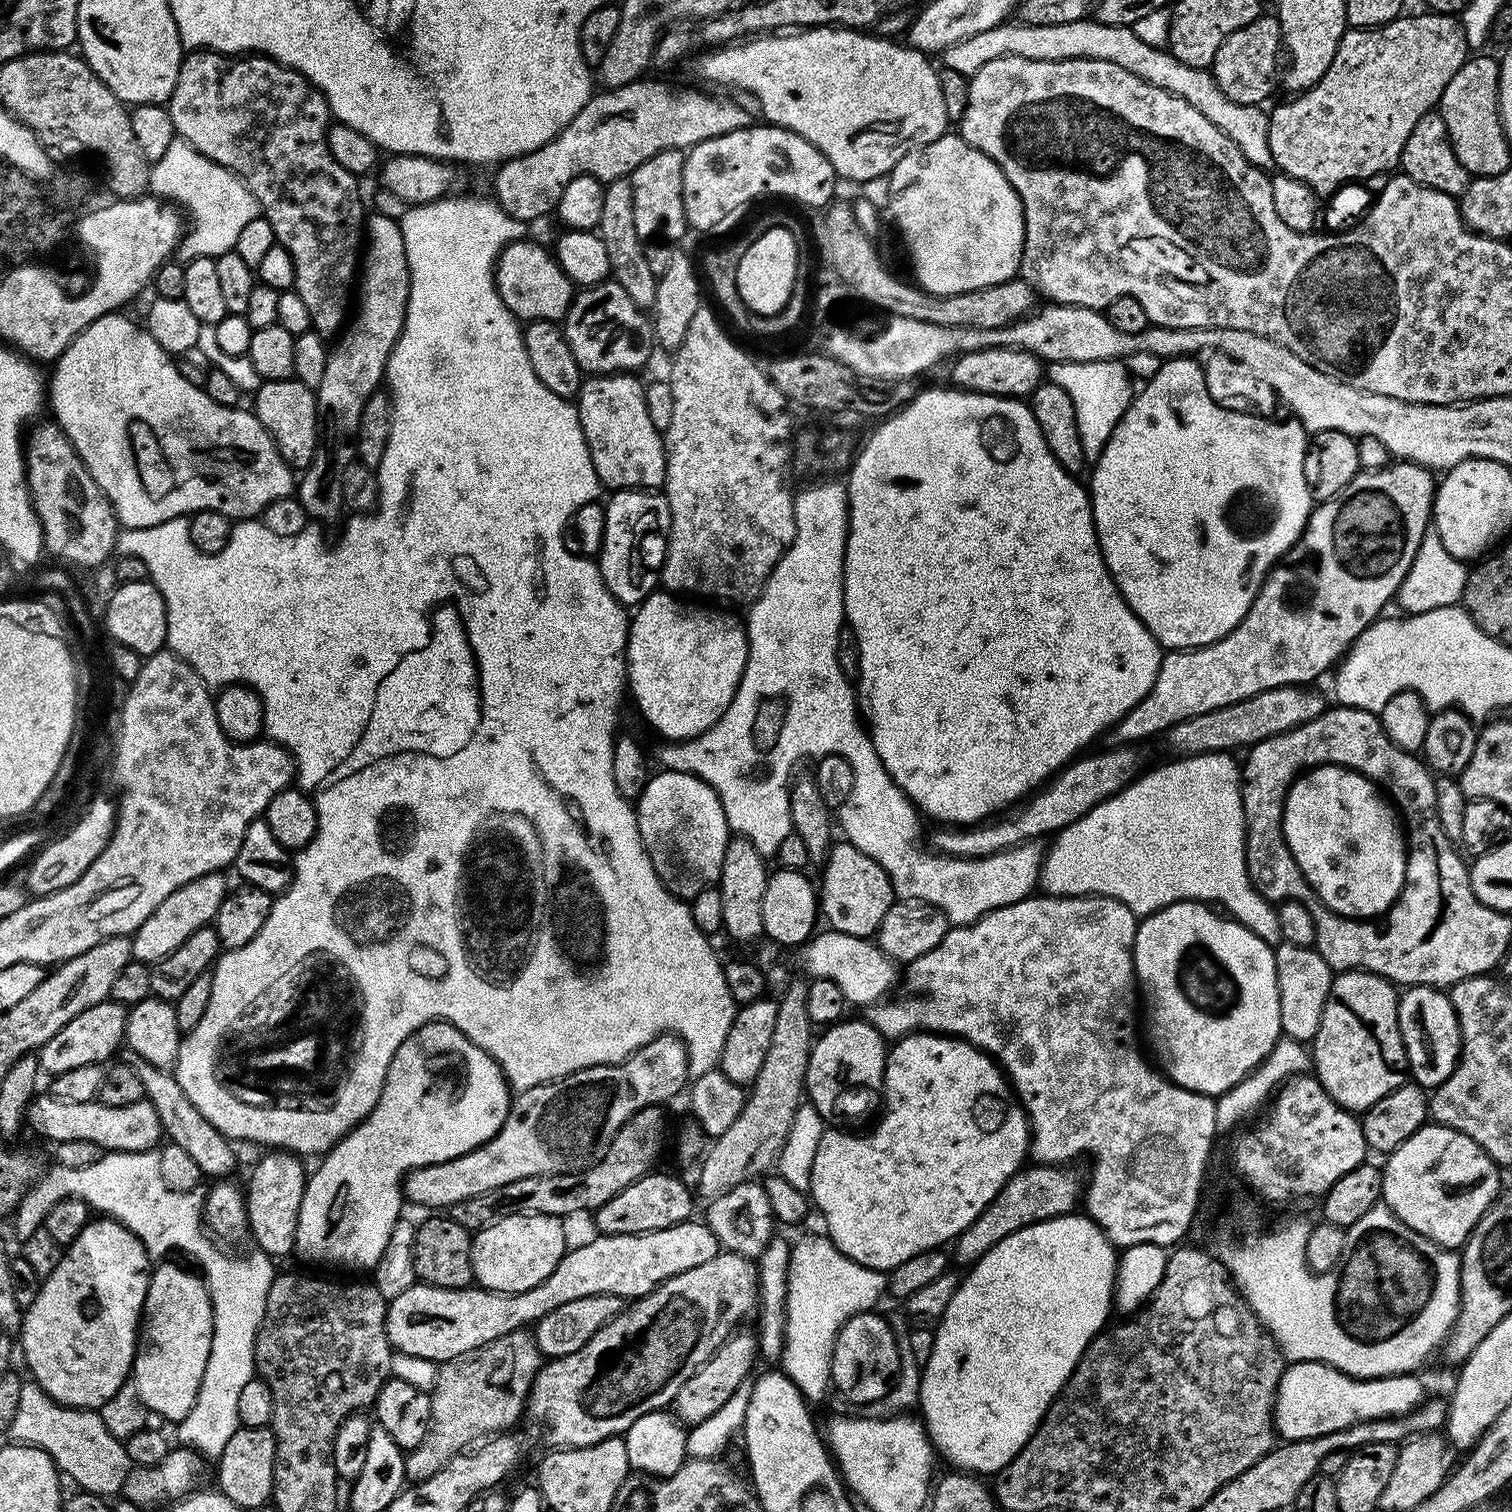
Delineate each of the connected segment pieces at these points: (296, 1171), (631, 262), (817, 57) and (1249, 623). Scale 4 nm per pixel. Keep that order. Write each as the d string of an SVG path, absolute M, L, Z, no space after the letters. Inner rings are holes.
M268 1150L265 1156L252 1168L252 1177L246 1183L246 1199L248 1201L248 1230L251 1239L256 1239L255 1247L265 1252L269 1258L293 1255L298 1230L298 1214L302 1206L302 1194L306 1183L305 1161L287 1150Z
M631 179L609 180L604 184L602 194L602 218L598 235L602 246L606 246L606 258L610 258L611 279L615 280L626 294L641 308L651 309L656 297L657 276L650 274L650 266L644 253L645 241L634 227L634 190Z
M825 26L823 28L806 28L803 30L792 30L787 34L760 34L755 38L745 39L743 42L732 42L727 46L720 46L717 52L708 52L705 56L697 55L696 72L704 80L712 84L721 84L724 88L737 88L740 92L749 92L754 99L760 103L760 112L765 116L769 125L785 128L791 132L798 133L806 142L814 145L825 158L830 166L836 171L837 177L844 180L876 180L887 177L898 162L908 152L915 148L926 146L934 142L939 136L949 131L950 121L946 114L946 105L942 102L942 86L938 86L939 71L934 67L927 55L918 49L909 47L907 43L895 44L897 41L892 38L885 38L883 35L867 36L869 33L864 30L853 30L847 26Z
M1392 462L1389 463L1387 468L1362 470L1337 496L1317 503L1313 507L1312 513L1308 516L1308 524L1298 538L1298 542L1264 579L1263 586L1258 590L1258 594L1254 598L1246 618L1242 618L1240 625L1234 630L1230 630L1230 634L1226 634L1218 642L1207 644L1204 648L1165 651L1160 657L1160 669L1154 678L1154 686L1150 686L1146 698L1142 698L1142 702L1138 702L1138 706L1131 708L1119 722L1112 725L1110 729L1111 743L1116 746L1139 745L1139 740L1148 740L1151 736L1158 735L1159 732L1160 735L1167 733L1168 729L1175 726L1175 724L1186 722L1198 714L1210 714L1210 710L1218 710L1222 706L1230 706L1234 702L1242 702L1254 694L1262 694L1266 690L1274 690L1275 688L1311 685L1311 680L1318 679L1328 667L1331 669L1351 649L1352 645L1359 641L1363 632L1371 624L1376 623L1378 617L1383 613L1380 611L1388 603L1390 605L1393 603L1396 591L1400 589L1401 582L1406 578L1406 574L1418 554L1418 546L1422 546L1422 538L1430 530L1432 502L1437 486L1437 481L1435 479L1432 480L1432 476L1433 473L1429 469L1423 468L1420 464Z

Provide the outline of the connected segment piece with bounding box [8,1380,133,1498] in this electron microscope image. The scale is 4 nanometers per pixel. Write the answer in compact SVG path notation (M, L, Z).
M26 1380L22 1386L21 1401L18 1402L17 1413L8 1431L9 1437L21 1444L29 1444L32 1447L40 1448L56 1464L58 1472L67 1479L72 1478L85 1492L94 1493L101 1498L110 1498L112 1494L117 1495L123 1491L127 1476L133 1467L132 1460L125 1450L121 1439L114 1437L112 1432L102 1421L99 1411L95 1409L83 1409L66 1407L50 1398L44 1390L37 1386L33 1380Z

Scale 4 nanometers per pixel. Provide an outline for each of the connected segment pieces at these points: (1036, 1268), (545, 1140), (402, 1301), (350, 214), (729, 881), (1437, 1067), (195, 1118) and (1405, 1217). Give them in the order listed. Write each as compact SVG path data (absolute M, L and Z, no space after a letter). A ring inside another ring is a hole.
M1069 1214L1053 1220L1043 1220L1034 1226L1026 1226L1010 1234L1010 1238L1002 1238L979 1261L967 1269L968 1277L965 1275L961 1279L954 1298L950 1298L950 1306L946 1306L943 1316L935 1325L936 1337L932 1340L932 1349L928 1352L928 1360L926 1356L923 1361L920 1374L919 1415L928 1430L928 1439L932 1441L933 1449L939 1455L941 1452L952 1463L949 1465L953 1469L963 1470L969 1474L985 1474L984 1472L995 1474L1001 1472L1024 1449L1025 1442L1036 1433L1037 1426L1044 1419L1053 1400L1072 1377L1072 1372L1078 1366L1088 1345L1105 1331L1104 1323L1107 1322L1108 1315L1113 1315L1114 1312L1117 1267L1118 1248L1109 1240L1108 1235L1087 1214Z
M665 1034L639 1048L621 1064L599 1064L593 1068L583 1068L560 1080L534 1086L519 1093L509 1103L506 1118L494 1138L458 1158L425 1168L414 1168L407 1173L402 1185L403 1199L407 1203L409 1200L410 1203L417 1204L420 1208L432 1208L428 1210L447 1210L458 1202L469 1200L478 1194L486 1194L486 1190L518 1182L518 1178L557 1176L586 1170L604 1157L610 1142L614 1142L614 1134L622 1130L624 1123L633 1114L643 1108L667 1105L667 1100L672 1100L680 1091L680 1095L685 1091L689 1080L687 1046L680 1037Z
M699 1219L683 1220L681 1224L666 1226L666 1230L650 1230L634 1234L606 1236L593 1235L593 1240L580 1244L577 1248L569 1247L564 1257L554 1266L550 1278L525 1292L491 1292L488 1288L469 1286L466 1288L435 1288L433 1284L415 1282L403 1294L398 1294L388 1306L388 1340L396 1352L405 1352L414 1358L426 1358L433 1362L443 1362L458 1358L478 1346L486 1346L511 1332L519 1332L535 1325L550 1310L558 1310L574 1298L586 1298L594 1294L606 1294L621 1298L635 1298L653 1292L662 1282L674 1278L674 1274L683 1274L710 1262L722 1251L718 1238L708 1229L707 1223Z
M192 50L185 55L180 64L178 82L166 107L170 114L170 122L174 122L174 130L180 138L184 139L195 151L205 155L206 158L228 168L232 173L237 173L246 187L256 196L264 219L270 222L270 226L274 226L276 243L285 248L294 262L294 274L296 275L294 290L302 298L302 302L306 302L306 310L310 310L312 331L325 338L335 337L345 327L346 317L350 312L348 295L351 292L353 295L354 281L358 276L358 265L362 260L362 237L366 232L366 211L364 212L364 204L360 201L360 188L356 185L359 184L357 177L353 176L350 170L342 170L342 166L338 166L334 154L330 154L330 146L328 145L330 113L328 111L328 99L324 97L323 92L319 92L301 72L296 72L292 68L287 68L284 64L279 64L271 56L248 54L243 58L233 58L223 52Z
M729 839L726 854L722 858L718 887L722 894L723 931L740 944L748 944L764 936L762 894L766 894L766 882L770 875L770 868L764 864L767 864L766 857L749 840Z
M1414 984L1405 987L1399 998L1398 1026L1406 1046L1411 1079L1425 1090L1434 1090L1454 1074L1460 1060L1460 1027L1452 997L1447 991Z
M130 1050L123 1053L122 1060L123 1063L132 1067L134 1074L138 1074L138 1078L142 1078L144 1095L154 1106L154 1110L158 1110L163 1135L171 1143L182 1146L186 1154L190 1154L190 1159L197 1164L201 1177L213 1176L211 1179L216 1182L231 1177L233 1175L231 1172L236 1168L236 1152L232 1149L235 1148L233 1141L222 1135L214 1126L210 1126L210 1122L206 1122L202 1114L198 1114L198 1106L194 1106L194 1102L186 1098L186 1090L178 1086L175 1075L167 1068L150 1066L146 1058L138 1058L138 1054Z
M1429 1122L1412 1135L1402 1146L1387 1157L1388 1165L1383 1165L1384 1194L1383 1203L1410 1230L1430 1238L1442 1248L1459 1249L1468 1240L1474 1226L1486 1214L1488 1207L1495 1202L1502 1191L1500 1185L1501 1169L1466 1134L1456 1132L1435 1122Z

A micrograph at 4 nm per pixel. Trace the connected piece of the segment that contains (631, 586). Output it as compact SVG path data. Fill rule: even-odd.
M639 488L616 490L611 493L611 496L612 501L604 504L606 530L598 553L600 573L610 594L618 603L625 606L639 606L651 592L657 591L660 584L660 567L664 565L668 549L668 531L672 525L670 506L663 495L652 490Z

